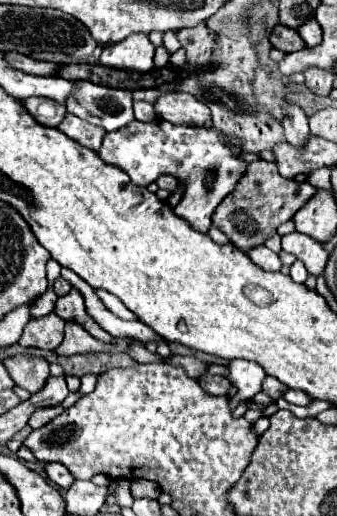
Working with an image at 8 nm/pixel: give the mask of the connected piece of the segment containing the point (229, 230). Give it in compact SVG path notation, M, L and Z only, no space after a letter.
M257 160L249 164L247 174L239 180L239 186L233 194L229 194L215 210L213 224L243 252L249 252L255 246L265 244L267 238L277 234L279 224L293 218L293 214L317 192L309 182L287 180L279 174L273 162Z

